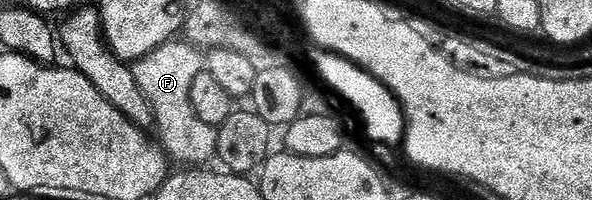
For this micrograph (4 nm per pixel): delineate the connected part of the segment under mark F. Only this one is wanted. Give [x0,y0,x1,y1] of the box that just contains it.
[132,41,218,169]

